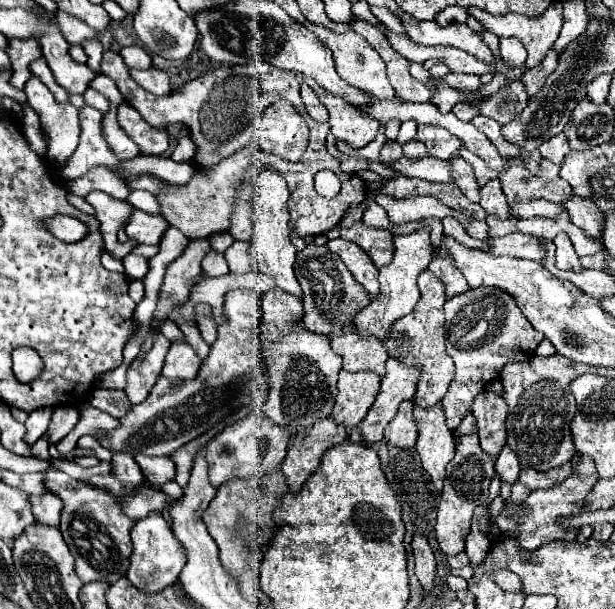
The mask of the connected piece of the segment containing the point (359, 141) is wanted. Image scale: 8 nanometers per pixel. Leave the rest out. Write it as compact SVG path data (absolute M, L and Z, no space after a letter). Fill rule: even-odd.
M304 77L304 83L312 87L316 97L320 99L320 103L328 109L330 127L332 127L332 133L336 139L346 141L352 149L360 149L376 137L376 133L380 129L378 121L368 119L366 115L358 115L358 111L354 111L348 103L344 103L342 97L334 97L330 93L322 91L322 87L314 79Z

